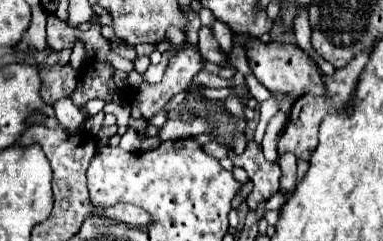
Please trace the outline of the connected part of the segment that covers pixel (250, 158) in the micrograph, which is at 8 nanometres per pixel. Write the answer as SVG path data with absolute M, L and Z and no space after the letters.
M249 141L241 155L237 155L231 145L227 145L227 157L235 167L245 169L249 179L253 181L253 191L247 197L249 209L255 209L263 199L269 199L279 191L281 169L277 163L269 163L263 157L263 149L255 141Z

